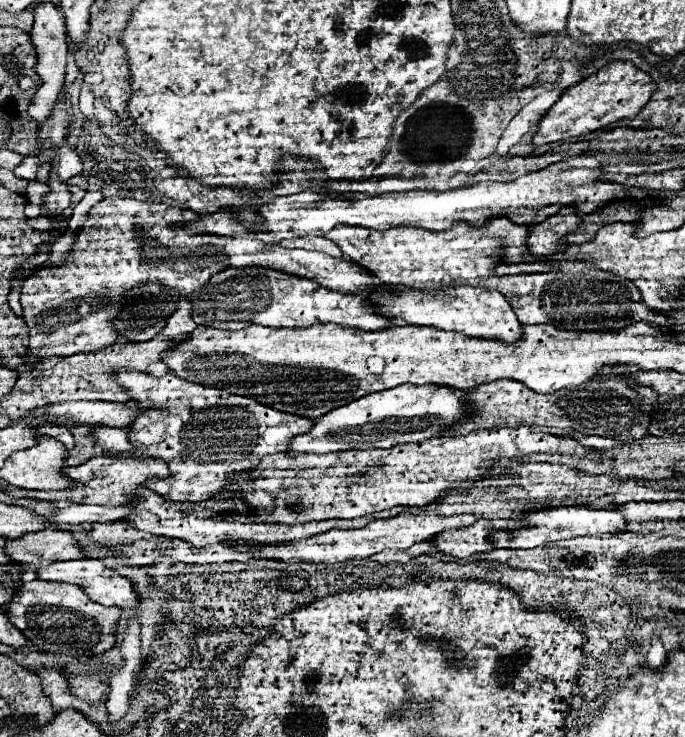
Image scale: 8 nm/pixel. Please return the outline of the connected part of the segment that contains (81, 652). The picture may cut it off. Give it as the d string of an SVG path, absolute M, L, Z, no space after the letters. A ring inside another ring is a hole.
M40 579L24 583L16 597L8 603L8 617L12 625L20 629L40 653L70 655L76 659L110 651L116 645L116 627L120 615L122 609L108 609L92 601L78 585Z

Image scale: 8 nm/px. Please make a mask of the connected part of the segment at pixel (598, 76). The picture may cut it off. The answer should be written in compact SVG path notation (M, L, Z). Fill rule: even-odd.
M612 61L606 67L602 67L598 73L588 75L574 87L566 89L560 99L550 107L550 111L542 117L538 133L532 139L532 145L546 145L552 141L568 141L572 137L586 135L590 131L598 131L608 127L614 121L620 121L624 117L632 119L646 103L648 97L654 93L652 79L638 71L628 61Z

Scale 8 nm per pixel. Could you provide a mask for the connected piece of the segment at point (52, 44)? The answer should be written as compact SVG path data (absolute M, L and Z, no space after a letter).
M40 1L30 9L34 13L34 27L30 35L32 35L32 43L36 45L36 51L40 53L40 63L36 63L36 73L42 79L42 87L32 99L32 105L28 107L28 111L36 121L44 121L44 117L48 117L48 109L52 109L52 101L56 101L56 97L60 95L60 85L64 85L66 81L66 59L68 59L66 25L64 25L60 7L50 1Z

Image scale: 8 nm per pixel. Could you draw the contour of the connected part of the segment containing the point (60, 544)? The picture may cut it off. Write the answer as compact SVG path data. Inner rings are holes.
M54 527L42 529L38 533L30 533L28 537L20 541L8 541L6 545L8 553L16 557L18 561L22 555L28 553L39 555L44 561L65 562L70 559L86 559L80 543L74 539L74 533L70 531L60 531Z

